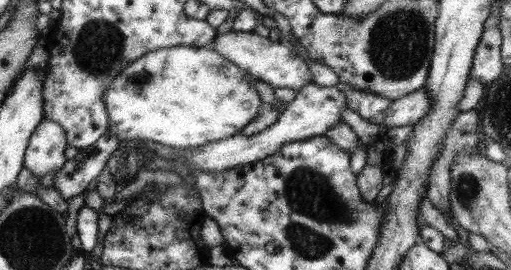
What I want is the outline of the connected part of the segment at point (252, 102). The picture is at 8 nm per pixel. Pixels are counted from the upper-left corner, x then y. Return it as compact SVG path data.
M170 47L159 48L152 52L147 52L144 56L133 60L118 76L115 76L110 83L110 86L106 89L104 95L105 109L108 115L109 125L107 130L110 131L116 138L126 139L129 143L133 143L135 140L152 140L156 144L162 144L162 146L170 146L170 148L187 149L200 147L203 144L222 140L229 136L234 136L236 133L240 133L241 130L250 124L254 117L258 114L259 108L263 103L260 101L258 94L256 93L256 79L250 76L245 70L238 68L235 64L232 64L229 60L226 60L223 56L220 56L214 49L210 47Z

